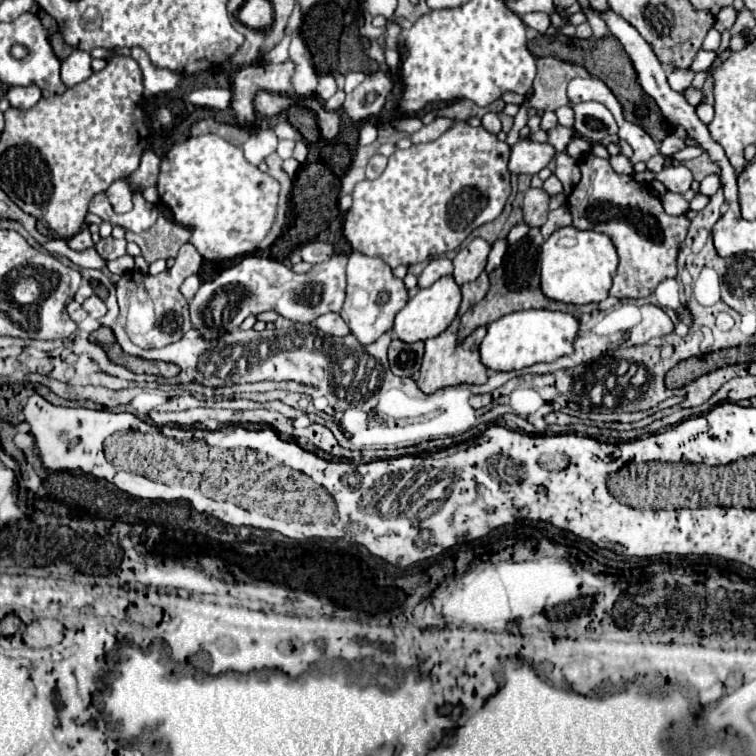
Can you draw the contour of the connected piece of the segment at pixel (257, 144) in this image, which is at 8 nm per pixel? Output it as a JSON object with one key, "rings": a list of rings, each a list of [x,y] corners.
{"rings":[[[257,129],[251,139],[243,145],[243,153],[245,159],[251,165],[259,165],[263,163],[275,149],[277,149],[277,135],[273,133],[273,129]]]}

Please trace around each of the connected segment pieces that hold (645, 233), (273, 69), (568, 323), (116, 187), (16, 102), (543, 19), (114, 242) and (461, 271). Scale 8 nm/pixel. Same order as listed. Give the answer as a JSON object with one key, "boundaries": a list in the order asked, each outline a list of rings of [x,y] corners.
{"boundaries":[[[[587,155],[579,161],[579,169],[583,177],[569,195],[573,227],[581,231],[599,231],[611,237],[619,253],[619,269],[613,279],[611,295],[617,299],[651,295],[663,279],[677,275],[677,251],[687,237],[689,219],[685,215],[667,215],[659,197],[651,195],[651,191],[631,175],[615,173],[607,159]]],[[[285,61],[281,65],[249,65],[235,73],[233,77],[233,101],[231,109],[235,115],[251,115],[253,113],[253,97],[257,91],[273,91],[281,95],[291,95],[295,65]]],[[[527,309],[503,315],[487,327],[487,335],[481,341],[481,361],[493,371],[519,371],[535,363],[549,363],[563,355],[573,353],[573,339],[579,331],[579,323],[573,315],[547,309]]],[[[117,179],[117,181],[107,189],[107,197],[109,197],[109,201],[111,201],[111,205],[113,205],[113,209],[115,209],[117,213],[127,213],[127,211],[131,211],[131,207],[133,207],[133,201],[131,201],[133,191],[129,189],[129,185],[127,185],[125,179]]],[[[31,85],[31,87],[11,87],[7,93],[7,99],[11,107],[15,109],[29,109],[41,99],[41,89]]],[[[543,12],[528,13],[522,17],[525,27],[533,29],[540,34],[544,34],[547,31],[547,27],[551,25],[549,21],[549,15]]],[[[107,237],[107,239],[101,239],[99,243],[95,243],[95,249],[103,259],[119,259],[125,255],[125,245],[127,245],[125,239]]],[[[475,237],[469,245],[465,245],[453,259],[455,283],[463,285],[469,281],[475,281],[485,271],[489,251],[491,251],[491,245],[481,237]]]]}

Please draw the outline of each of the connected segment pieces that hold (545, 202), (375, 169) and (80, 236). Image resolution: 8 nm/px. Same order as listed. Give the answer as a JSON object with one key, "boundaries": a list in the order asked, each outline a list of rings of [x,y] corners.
{"boundaries":[[[[529,189],[525,195],[525,205],[523,205],[523,219],[529,223],[529,227],[541,227],[547,221],[549,213],[549,193],[543,189]]],[[[373,155],[373,157],[369,159],[367,167],[365,167],[367,179],[377,179],[377,177],[385,171],[385,167],[387,167],[387,157],[383,157],[383,155]]],[[[81,229],[77,235],[73,235],[71,239],[67,239],[67,245],[69,245],[71,249],[75,249],[75,251],[85,251],[85,249],[93,247],[89,229]]]]}

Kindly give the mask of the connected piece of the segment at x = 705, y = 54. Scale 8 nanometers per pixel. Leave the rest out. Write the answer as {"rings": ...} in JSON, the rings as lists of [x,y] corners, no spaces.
{"rings":[[[701,49],[697,55],[695,55],[695,59],[693,59],[693,63],[691,63],[691,71],[705,71],[705,69],[709,69],[711,67],[711,63],[713,63],[713,59],[715,59],[715,53],[713,51],[705,51],[705,49]]]}

